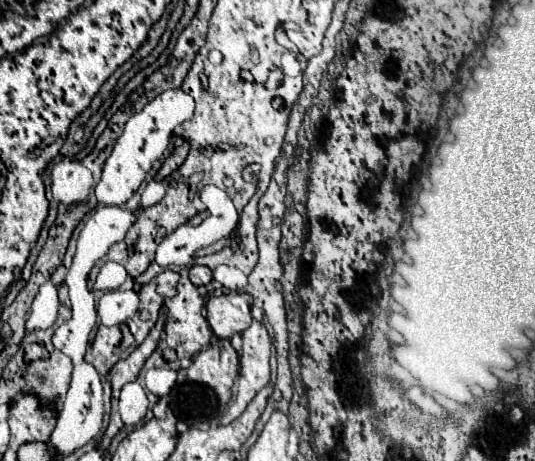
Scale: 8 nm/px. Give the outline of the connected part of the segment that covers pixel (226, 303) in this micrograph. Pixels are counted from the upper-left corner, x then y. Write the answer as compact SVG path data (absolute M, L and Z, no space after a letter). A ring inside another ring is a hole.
M226 293L210 297L206 303L208 323L216 337L230 339L234 333L242 333L250 327L250 295L248 293Z

